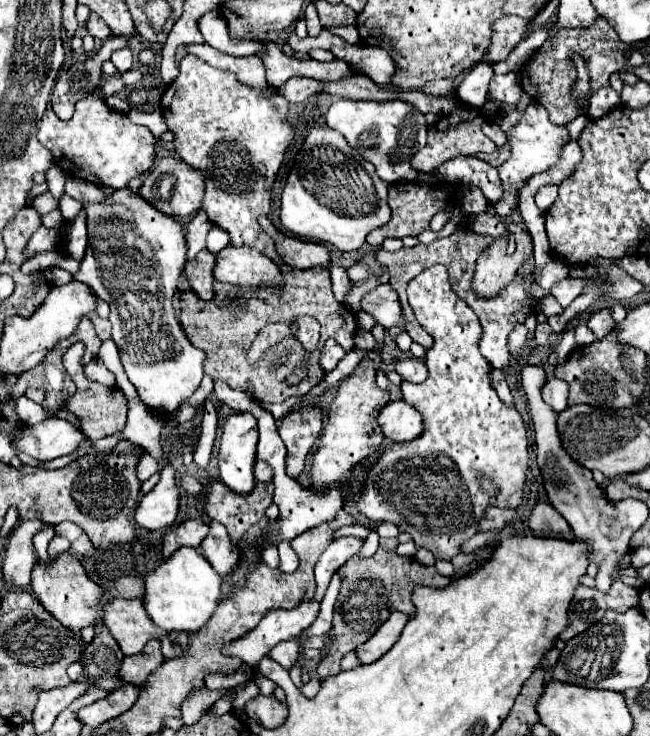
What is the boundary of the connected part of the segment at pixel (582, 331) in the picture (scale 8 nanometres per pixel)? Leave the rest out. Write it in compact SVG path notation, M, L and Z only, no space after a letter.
M582 324L582 326L576 328L576 340L578 340L580 346L588 346L588 344L592 344L596 340L596 336L586 324Z

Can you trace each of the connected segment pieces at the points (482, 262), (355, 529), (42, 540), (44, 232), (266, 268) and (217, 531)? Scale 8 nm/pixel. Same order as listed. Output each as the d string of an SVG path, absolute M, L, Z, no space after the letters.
M510 226L510 232L516 236L516 254L506 256L508 240L496 238L494 244L490 248L486 248L476 262L472 290L480 298L498 296L500 290L504 290L514 280L520 266L524 262L528 262L530 256L533 256L533 243L528 231L524 229L524 235L522 228Z
M350 524L350 526L342 526L340 530L334 532L334 538L340 538L340 536L356 536L356 538L366 538L368 536L368 528L360 526L360 524Z
M47 525L46 527L48 528L45 528L39 533L37 533L33 539L34 546L37 551L37 556L40 559L42 559L44 564L48 564L49 555L47 552L47 548L48 548L49 542L55 535L55 531L53 528L54 526Z
M40 226L40 228L32 234L32 238L30 238L28 246L26 246L26 256L32 258L32 254L36 254L36 252L54 250L54 248L58 246L58 240L60 240L60 232L58 232L58 230Z
M232 242L216 254L212 274L216 280L230 284L276 286L280 282L280 270L268 256L248 246L236 248Z
M210 520L210 532L200 544L200 550L220 576L230 574L230 570L234 570L240 560L240 548L230 542L226 528L216 520Z

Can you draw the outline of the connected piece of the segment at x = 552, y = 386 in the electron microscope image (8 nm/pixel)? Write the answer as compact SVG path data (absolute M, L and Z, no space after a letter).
M550 376L542 388L542 398L548 402L556 412L562 412L566 408L568 398L568 384L556 376Z

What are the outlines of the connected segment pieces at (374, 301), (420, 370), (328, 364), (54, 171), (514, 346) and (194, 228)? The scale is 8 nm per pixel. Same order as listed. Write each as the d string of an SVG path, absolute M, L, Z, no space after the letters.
M382 284L382 286L374 288L372 292L368 292L364 296L362 310L368 312L370 316L374 316L376 322L382 324L386 330L392 328L394 324L398 324L398 320L402 318L398 294L396 294L396 290L392 290L390 284Z
M406 358L406 360L396 362L396 372L406 382L424 382L428 378L426 364L416 358Z
M326 340L320 354L320 368L324 372L332 372L342 358L344 358L344 348L336 340Z
M52 166L48 172L46 172L46 182L48 182L48 190L60 198L60 194L64 194L64 182L66 182L66 176L62 174L62 170L58 166Z
M518 324L516 326L516 330L510 334L510 354L512 356L516 356L516 354L520 354L520 350L524 348L524 344L526 344L526 340L528 340L528 330L526 330L526 326L524 324Z
M200 210L192 222L186 226L186 240L188 240L188 258L194 258L200 250L206 248L206 236L212 228L212 222L208 220L206 212Z

